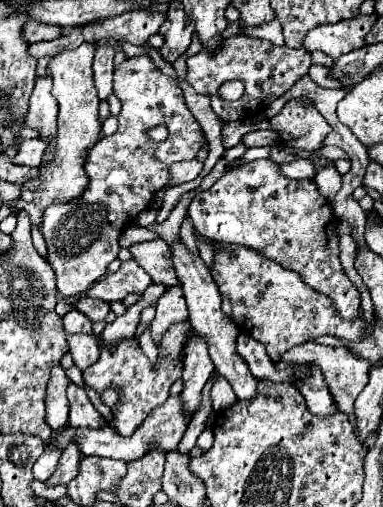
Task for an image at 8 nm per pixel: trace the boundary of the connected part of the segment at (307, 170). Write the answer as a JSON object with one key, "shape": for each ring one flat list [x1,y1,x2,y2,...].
{"shape":[[296,158,292,162,284,162,284,164,278,164,282,170,282,174,286,174,286,178,292,178,292,180,302,180,302,178,314,178,316,172,314,172,314,164,306,158]]}

